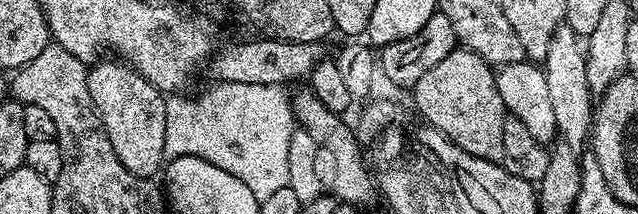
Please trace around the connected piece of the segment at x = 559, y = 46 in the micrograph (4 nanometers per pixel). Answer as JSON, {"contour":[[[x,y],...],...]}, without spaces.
{"contour":[[[561,25],[551,38],[547,55],[542,60],[542,70],[546,79],[546,89],[549,90],[550,105],[553,106],[557,138],[566,149],[573,154],[579,151],[590,133],[592,112],[592,93],[588,90],[586,81],[586,57],[579,36],[567,25]]]}

